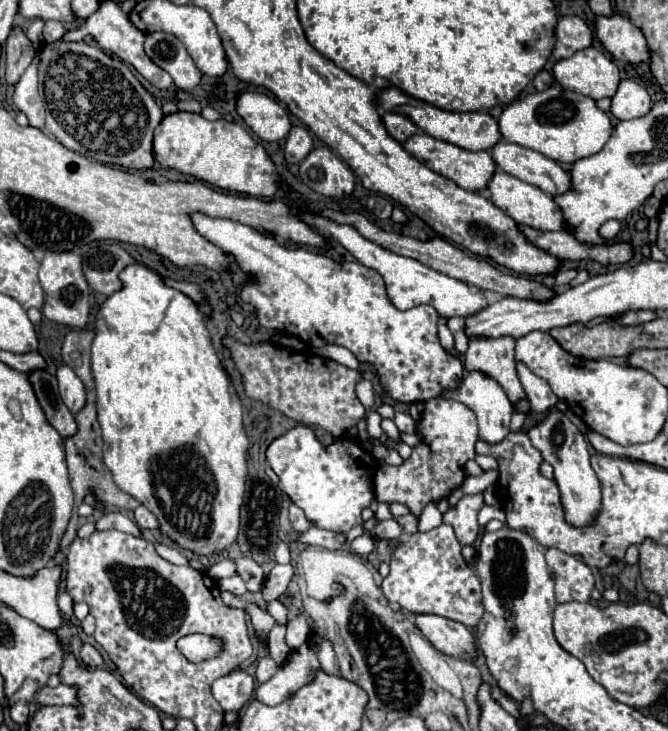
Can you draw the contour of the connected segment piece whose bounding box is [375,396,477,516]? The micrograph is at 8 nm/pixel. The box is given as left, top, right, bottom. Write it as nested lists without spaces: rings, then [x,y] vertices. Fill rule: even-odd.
[[[431,398],[425,402],[421,420],[417,422],[419,444],[413,446],[413,454],[399,466],[381,464],[375,474],[375,498],[377,502],[399,502],[409,508],[411,514],[421,516],[427,504],[439,504],[465,480],[463,466],[475,458],[477,420],[475,414],[461,402],[451,398]]]

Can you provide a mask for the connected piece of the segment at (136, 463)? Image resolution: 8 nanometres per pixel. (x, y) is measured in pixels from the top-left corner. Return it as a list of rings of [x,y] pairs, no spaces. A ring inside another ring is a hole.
[[[131,264],[125,266],[119,274],[119,280],[123,282],[123,288],[113,292],[99,308],[95,316],[95,338],[91,344],[91,372],[95,380],[95,390],[97,390],[97,420],[101,424],[103,432],[103,460],[105,466],[111,470],[115,484],[143,502],[159,520],[161,532],[173,538],[181,548],[193,550],[197,554],[213,554],[217,550],[227,548],[229,544],[235,542],[237,532],[239,532],[239,510],[243,502],[243,490],[245,490],[245,476],[247,476],[247,448],[249,440],[243,430],[243,410],[241,402],[231,402],[229,396],[229,376],[223,370],[215,348],[211,344],[211,336],[205,324],[205,318],[199,310],[199,306],[181,290],[175,290],[163,282],[163,278],[151,270],[145,264]]]

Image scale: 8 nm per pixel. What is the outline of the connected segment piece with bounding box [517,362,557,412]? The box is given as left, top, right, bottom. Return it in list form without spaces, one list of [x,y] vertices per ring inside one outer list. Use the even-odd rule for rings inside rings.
[[[517,362],[517,374],[519,374],[523,390],[531,402],[531,408],[535,412],[547,412],[555,406],[557,396],[551,392],[549,384],[543,378],[535,376],[523,362]]]

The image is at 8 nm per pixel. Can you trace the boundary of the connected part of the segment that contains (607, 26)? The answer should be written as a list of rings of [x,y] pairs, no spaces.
[[[621,14],[611,18],[597,18],[597,36],[605,50],[611,52],[611,56],[617,60],[641,64],[649,62],[651,58],[651,50],[647,48],[643,32]]]

